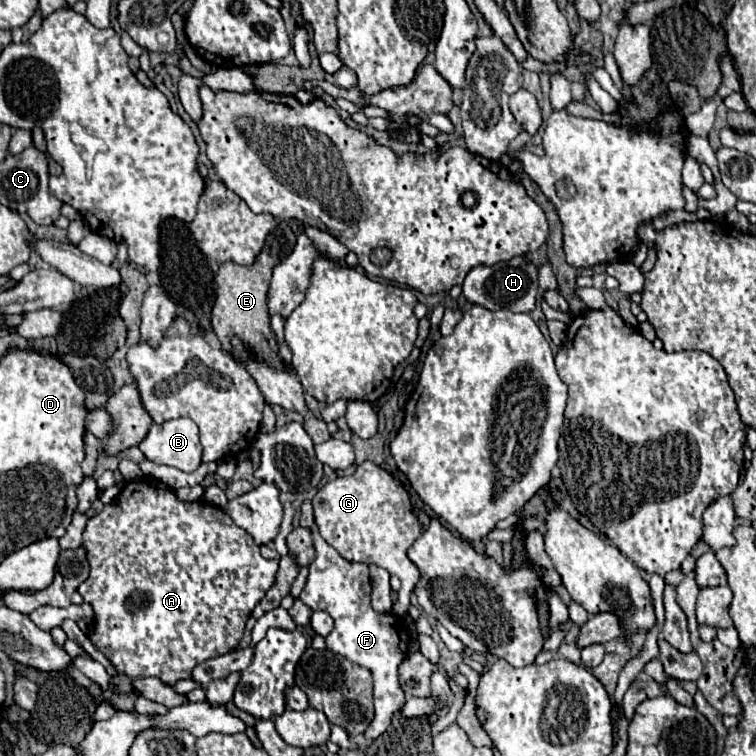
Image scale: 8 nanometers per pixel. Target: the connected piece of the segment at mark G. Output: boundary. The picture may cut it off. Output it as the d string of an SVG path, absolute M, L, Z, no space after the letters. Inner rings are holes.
M363 461L361 465L357 465L353 475L337 477L325 483L313 497L313 509L321 537L331 547L335 547L341 557L355 563L379 565L401 579L401 591L392 606L392 613L399 617L407 614L410 593L419 581L419 571L409 561L407 549L421 535L421 529L417 517L413 515L409 493L405 491L401 481L375 463ZM373 511L385 511L385 515L373 521Z

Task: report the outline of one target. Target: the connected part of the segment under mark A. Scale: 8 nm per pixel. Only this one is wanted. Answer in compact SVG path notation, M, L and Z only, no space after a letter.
M143 479L143 481L131 481L125 483L125 487L121 489L119 497L115 503L109 503L103 507L101 513L97 513L95 517L89 519L85 531L83 531L83 549L87 553L87 561L89 561L89 579L83 581L79 585L79 593L83 597L85 603L89 603L95 611L95 621L93 621L93 631L89 635L89 639L105 653L105 657L115 665L115 669L119 671L119 677L113 679L113 683L123 691L123 693L133 693L131 687L131 679L135 677L157 677L165 683L175 683L179 679L189 679L191 671L195 665L213 659L215 655L223 655L227 651L231 651L243 637L243 629L245 623L253 611L253 607L265 597L267 589L273 585L275 581L275 573L277 573L277 561L267 561L261 557L259 545L251 539L251 535L247 531L243 531L241 527L237 527L231 517L215 507L215 505L207 505L203 501L179 501L177 493L155 479Z

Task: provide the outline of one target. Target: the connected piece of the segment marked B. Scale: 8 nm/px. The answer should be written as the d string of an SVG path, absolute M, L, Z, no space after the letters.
M187 417L153 423L147 437L139 443L139 449L149 461L177 467L185 473L191 473L201 465L199 427Z

